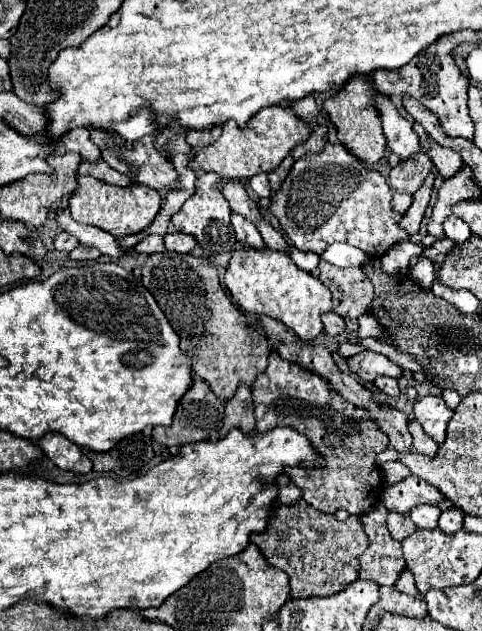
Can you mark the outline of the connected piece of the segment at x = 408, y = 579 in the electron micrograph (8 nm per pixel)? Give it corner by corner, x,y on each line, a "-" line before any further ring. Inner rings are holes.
405,570
405,574
401,574
401,578
397,580
397,586
395,586
399,592
403,592
403,594
413,594
413,596
417,596
417,598
423,598
423,594
417,590
417,586
415,586
415,578
413,578
413,574
409,572
409,570

